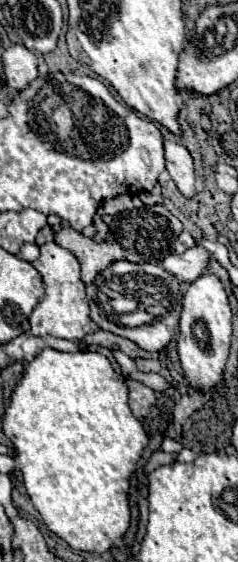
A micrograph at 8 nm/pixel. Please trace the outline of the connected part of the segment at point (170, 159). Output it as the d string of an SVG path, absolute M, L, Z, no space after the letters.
M164 142L164 156L166 156L166 170L170 172L176 188L184 198L192 198L196 194L196 174L192 166L192 158L188 150L176 142Z

